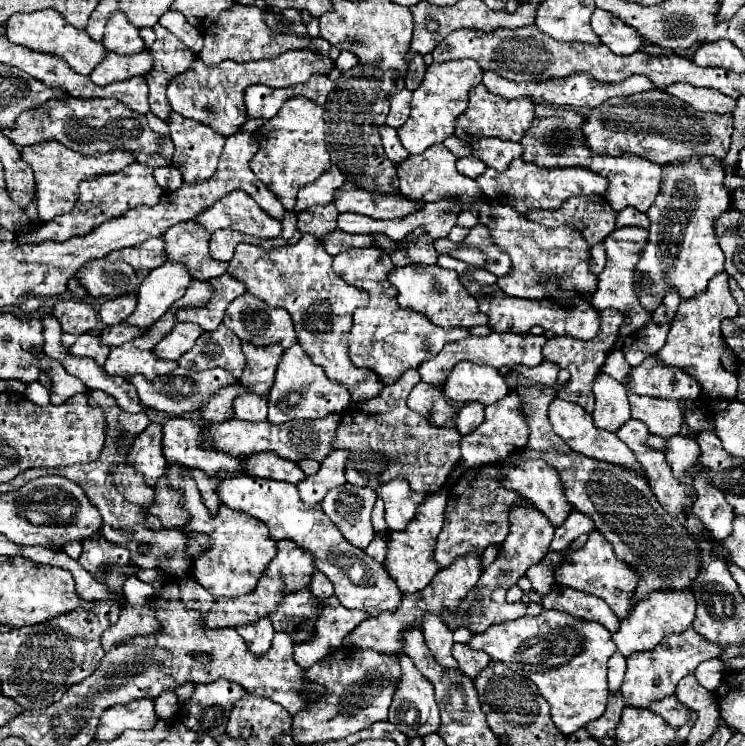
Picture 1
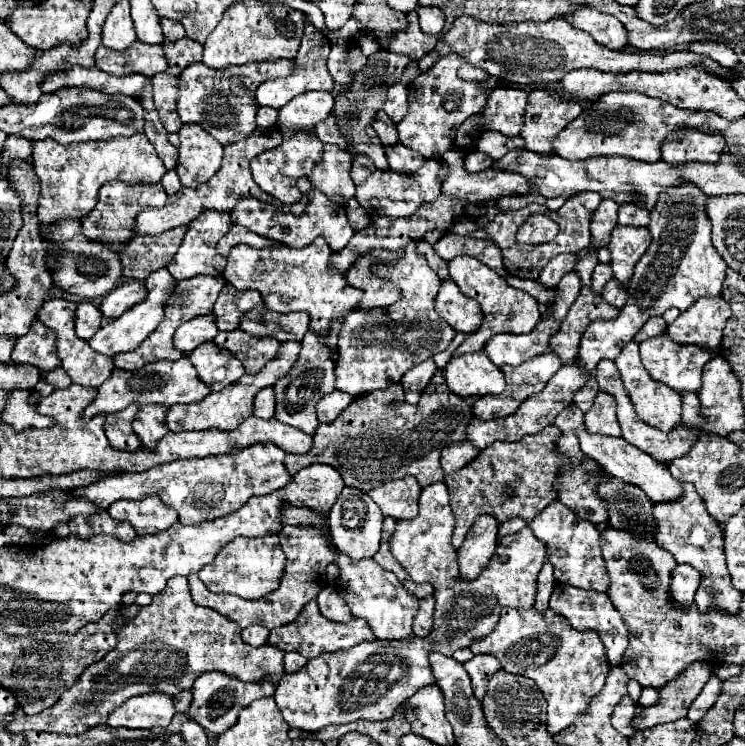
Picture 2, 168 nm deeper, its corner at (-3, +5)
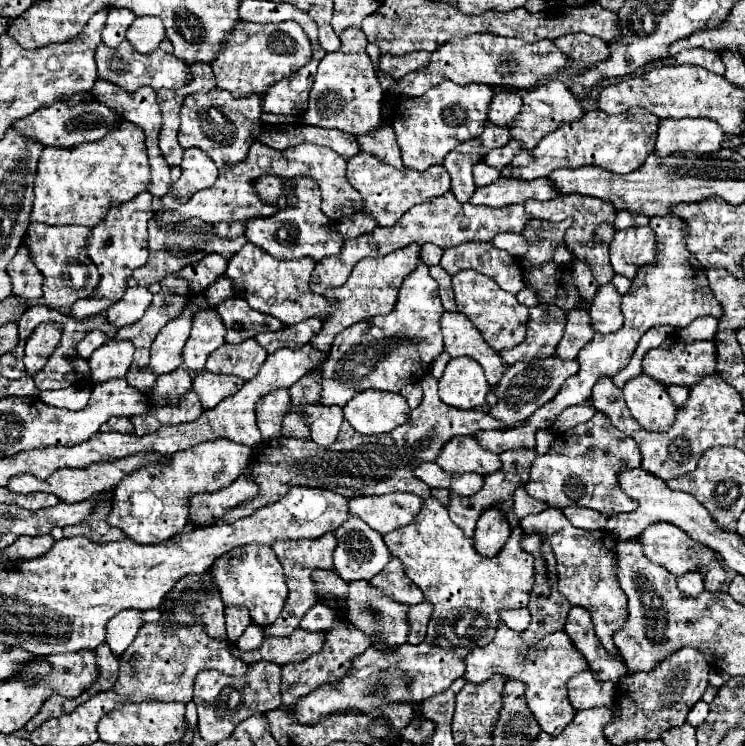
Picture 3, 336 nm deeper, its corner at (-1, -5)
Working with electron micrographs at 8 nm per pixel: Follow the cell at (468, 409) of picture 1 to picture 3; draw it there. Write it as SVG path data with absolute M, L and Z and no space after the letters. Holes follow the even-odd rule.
M550 356L546 360L518 362L514 366L510 366L506 370L506 374L502 376L502 380L500 380L500 384L496 388L498 402L494 406L490 406L488 414L502 420L502 424L506 424L506 428L514 426L518 422L524 422L534 410L538 410L542 404L550 402L558 394L562 382L568 376L576 374L576 372L578 372L578 362L576 360L566 362L566 360L560 360L558 356ZM512 372L516 372L516 374L512 374Z

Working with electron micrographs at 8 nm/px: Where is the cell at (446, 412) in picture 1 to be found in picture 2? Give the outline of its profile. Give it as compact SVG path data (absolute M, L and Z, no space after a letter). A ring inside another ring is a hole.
M460 256L448 262L450 268L450 278L458 284L460 292L474 298L480 308L482 308L483 322L480 328L474 333L466 337L463 343L454 351L454 356L459 356L467 352L480 351L486 341L493 335L500 332L508 332L508 334L526 334L530 332L536 322L540 320L540 306L538 302L522 290L512 288L504 278L500 278L494 270L490 270L486 264L482 264L476 258L470 256Z

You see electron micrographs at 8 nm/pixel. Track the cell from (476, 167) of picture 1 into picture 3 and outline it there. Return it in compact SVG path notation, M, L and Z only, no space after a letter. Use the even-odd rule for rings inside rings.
M478 162L474 166L474 182L476 182L476 186L492 184L498 178L500 178L500 172L496 168L490 168L486 162Z

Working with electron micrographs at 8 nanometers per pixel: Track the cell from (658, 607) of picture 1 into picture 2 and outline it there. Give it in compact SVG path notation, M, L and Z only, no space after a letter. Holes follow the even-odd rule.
M680 564L674 568L672 572L672 584L670 584L670 592L676 604L680 606L690 606L694 602L694 594L700 586L700 572L688 564Z

